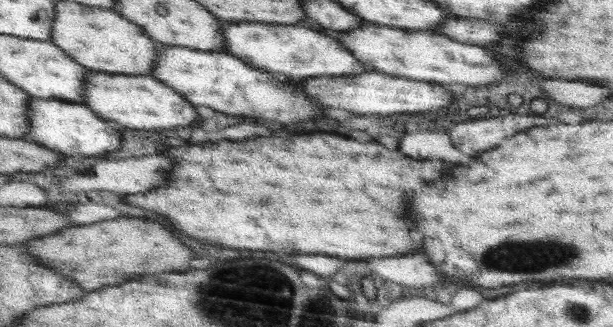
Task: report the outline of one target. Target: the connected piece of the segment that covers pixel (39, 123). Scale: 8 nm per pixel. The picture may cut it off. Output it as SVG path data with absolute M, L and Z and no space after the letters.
M33 97L30 104L32 124L28 139L49 146L68 156L86 154L100 156L106 152L116 152L122 146L122 126L104 119L96 111L86 107L86 103L73 101L46 100Z

